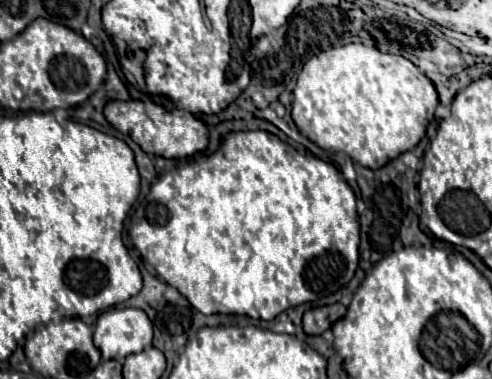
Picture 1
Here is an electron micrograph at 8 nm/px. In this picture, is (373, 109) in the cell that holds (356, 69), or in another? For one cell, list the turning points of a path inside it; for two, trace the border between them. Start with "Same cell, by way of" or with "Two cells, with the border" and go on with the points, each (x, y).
Same cell, by way of (356, 99)

